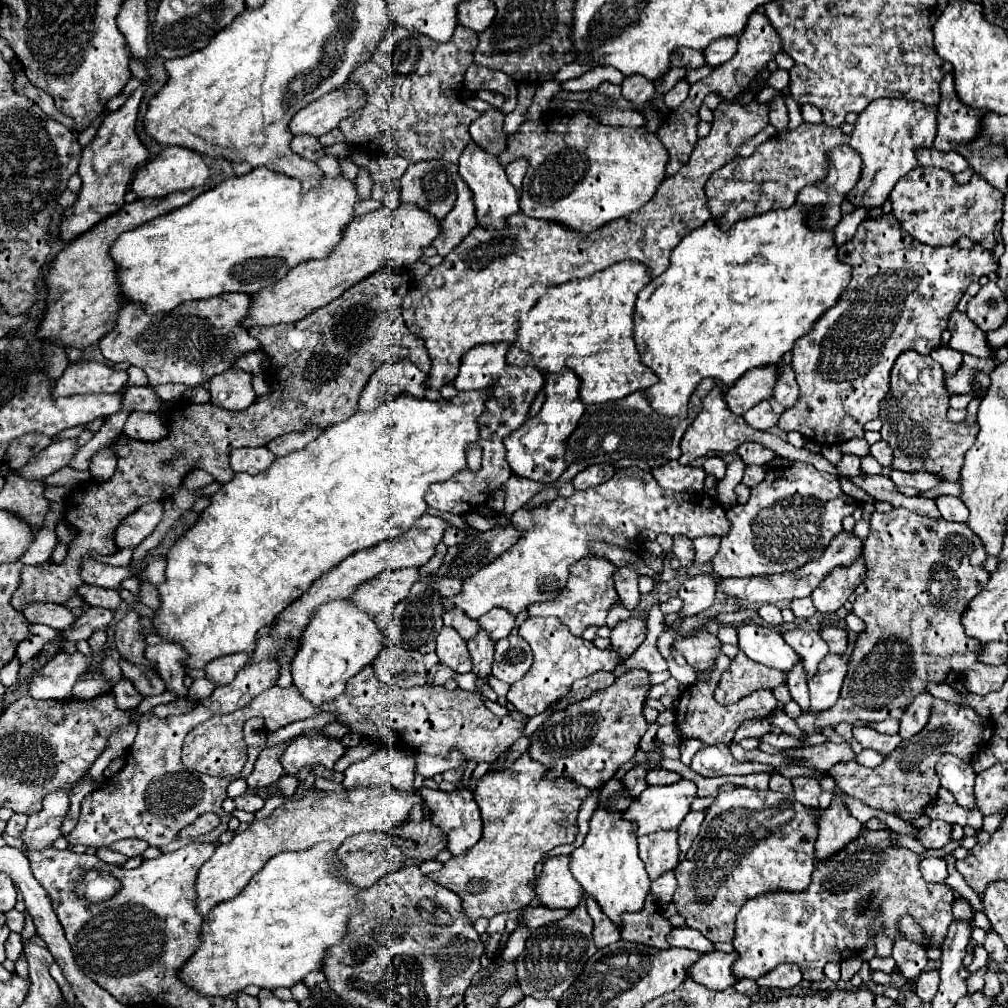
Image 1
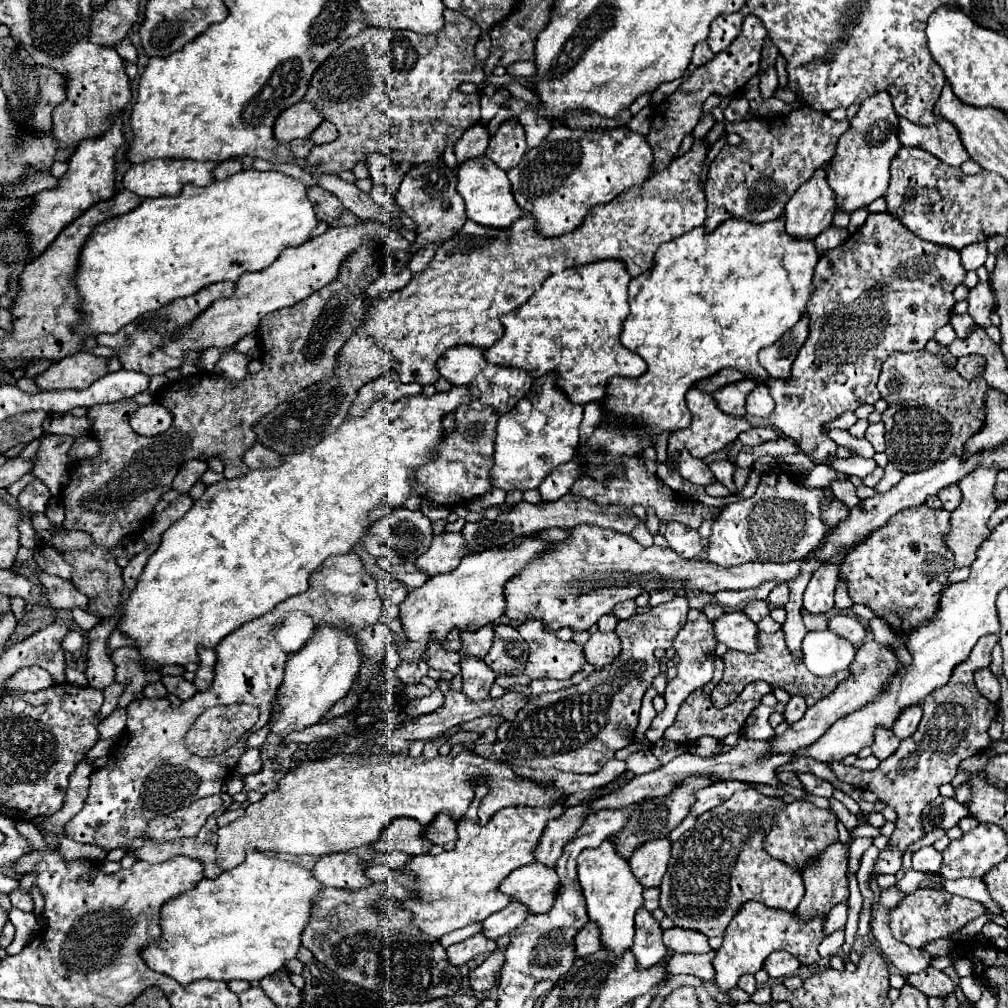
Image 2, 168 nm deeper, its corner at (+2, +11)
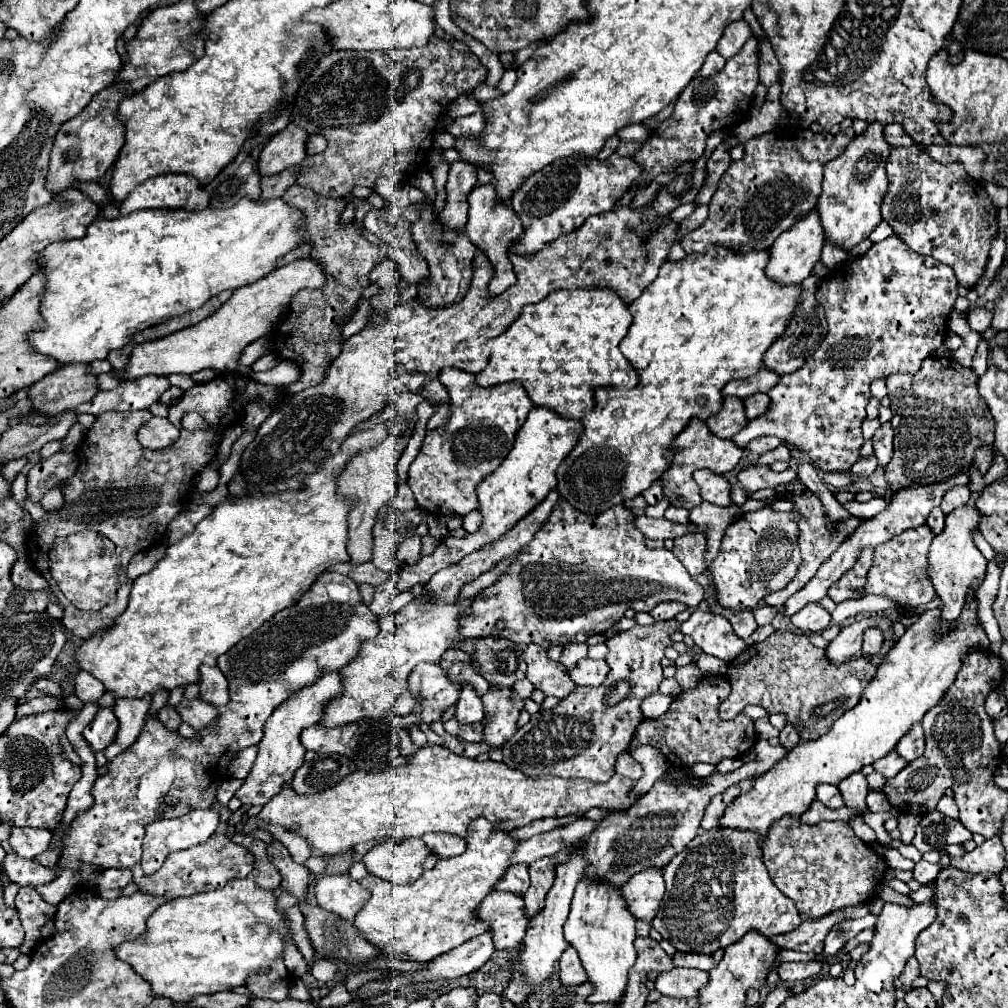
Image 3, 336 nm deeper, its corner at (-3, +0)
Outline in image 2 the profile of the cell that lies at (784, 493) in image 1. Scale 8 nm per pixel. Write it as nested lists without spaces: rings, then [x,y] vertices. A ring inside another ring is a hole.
[[[773,468],[761,476],[757,492],[751,498],[727,504],[717,516],[707,560],[729,568],[743,562],[791,562],[803,558],[825,536],[827,524],[821,518],[821,502],[831,498],[831,488],[807,488],[781,468]]]

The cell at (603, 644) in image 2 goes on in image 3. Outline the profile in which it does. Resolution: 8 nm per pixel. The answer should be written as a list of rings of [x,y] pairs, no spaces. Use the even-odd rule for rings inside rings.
[[[582,659],[578,661],[578,665],[570,671],[570,679],[580,685],[580,687],[598,687],[604,683],[606,675],[608,675],[610,667],[608,663],[602,661],[594,661],[594,659]]]

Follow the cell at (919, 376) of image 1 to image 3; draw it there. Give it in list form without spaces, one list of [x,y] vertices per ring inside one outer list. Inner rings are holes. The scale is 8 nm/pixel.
[[[932,355],[922,361],[922,367],[914,375],[890,375],[886,379],[888,397],[892,401],[892,427],[894,427],[894,455],[892,461],[886,465],[886,481],[892,485],[894,491],[912,485],[930,485],[942,481],[962,467],[972,463],[974,451],[982,445],[994,443],[994,419],[986,401],[978,395],[978,375],[962,367],[952,357]]]

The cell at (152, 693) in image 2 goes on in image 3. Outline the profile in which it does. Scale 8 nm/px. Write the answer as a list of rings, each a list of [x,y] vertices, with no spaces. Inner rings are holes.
[[[166,705],[164,709],[160,709],[158,719],[160,719],[160,723],[162,723],[168,731],[178,733],[178,727],[180,727],[182,719],[180,719],[180,715],[178,715],[178,711],[176,711],[174,707],[168,707],[168,705]]]

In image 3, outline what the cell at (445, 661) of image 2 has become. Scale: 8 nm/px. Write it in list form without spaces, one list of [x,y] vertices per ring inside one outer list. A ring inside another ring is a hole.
[[[422,663],[418,671],[408,677],[408,691],[420,705],[412,715],[426,725],[440,721],[442,713],[458,701],[460,687],[452,685],[446,677],[448,675],[434,663]]]

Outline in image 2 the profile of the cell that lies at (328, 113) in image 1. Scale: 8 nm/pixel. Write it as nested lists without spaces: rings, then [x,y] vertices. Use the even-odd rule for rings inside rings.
[[[301,100],[277,118],[275,136],[281,142],[289,142],[293,138],[307,138],[323,120],[325,118],[321,116],[321,112],[317,112],[317,108],[313,108],[313,104]]]

